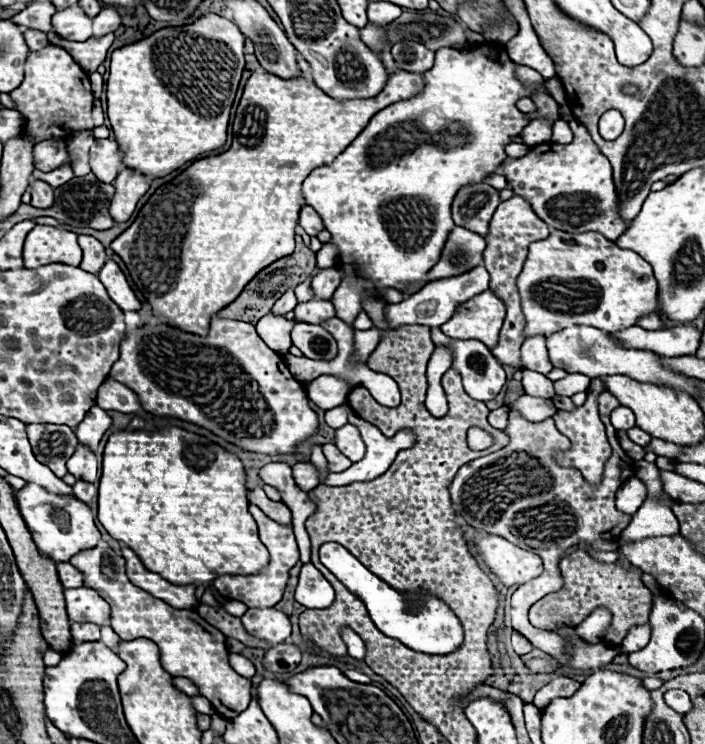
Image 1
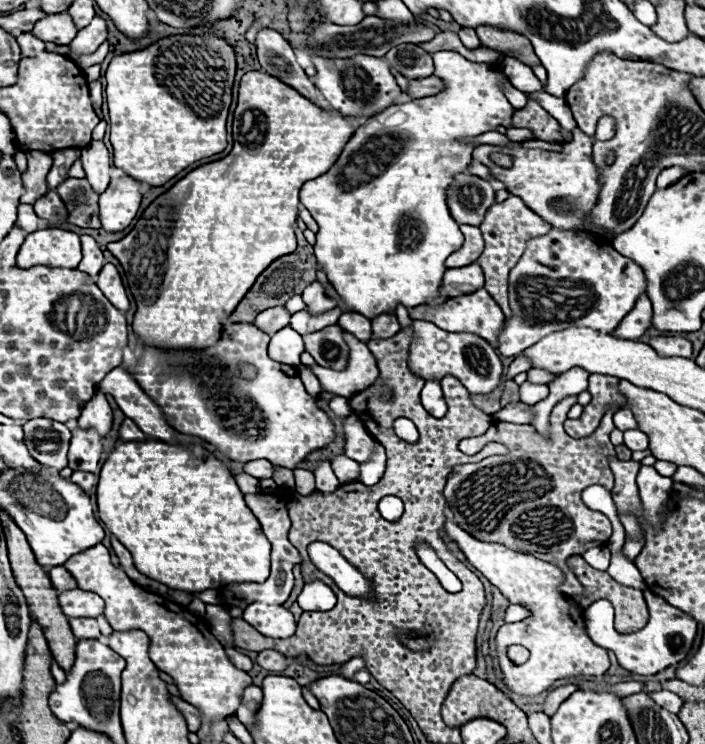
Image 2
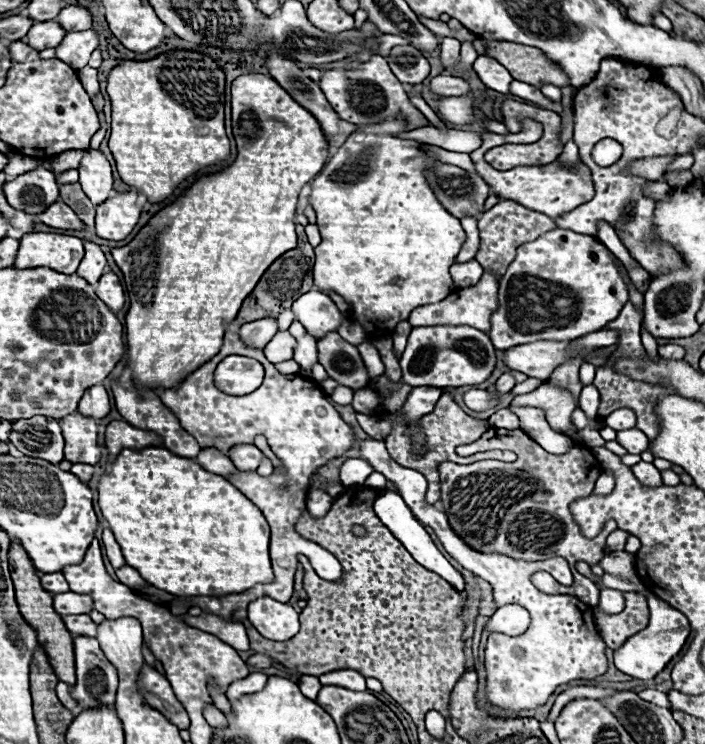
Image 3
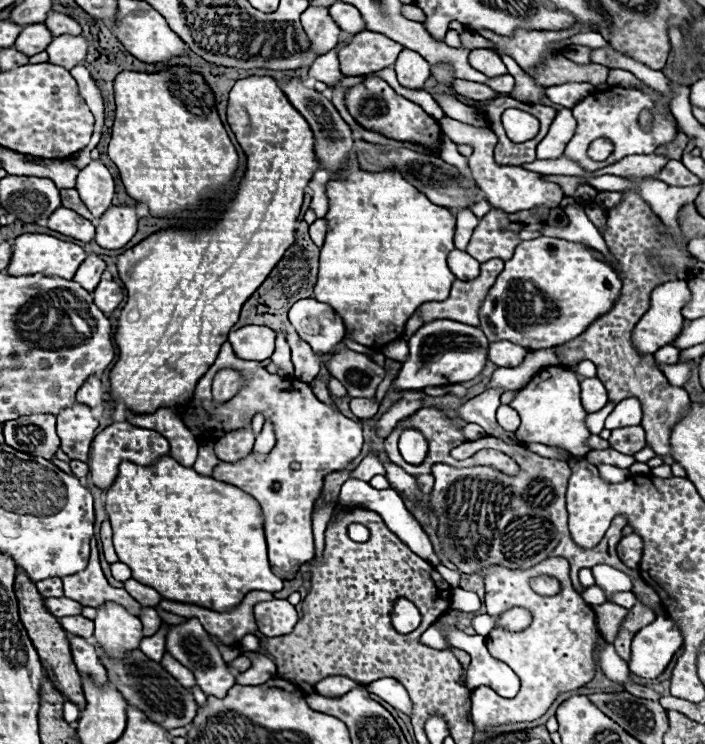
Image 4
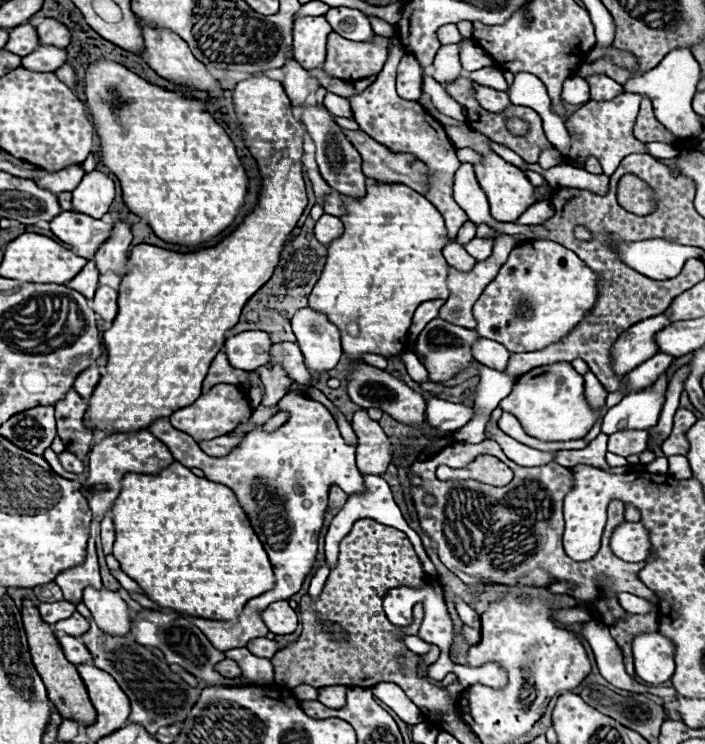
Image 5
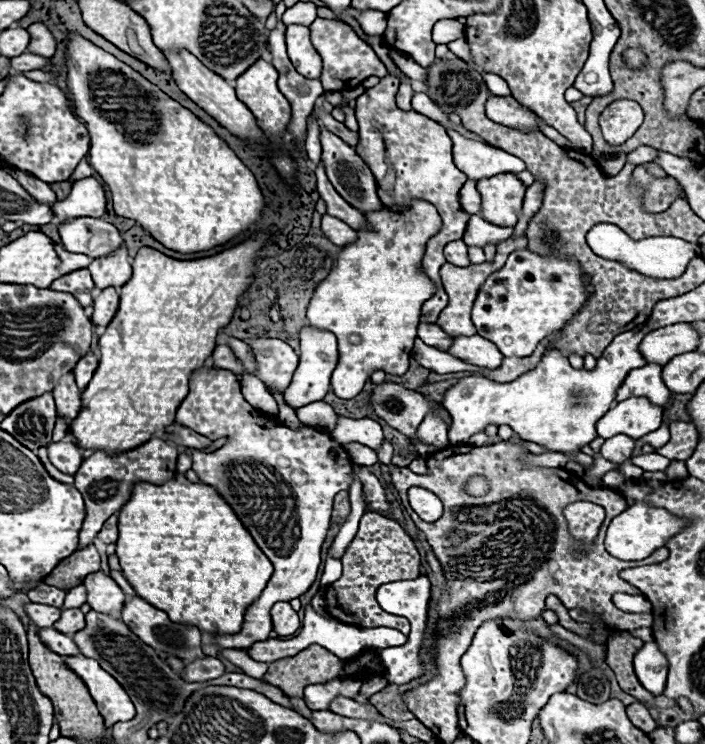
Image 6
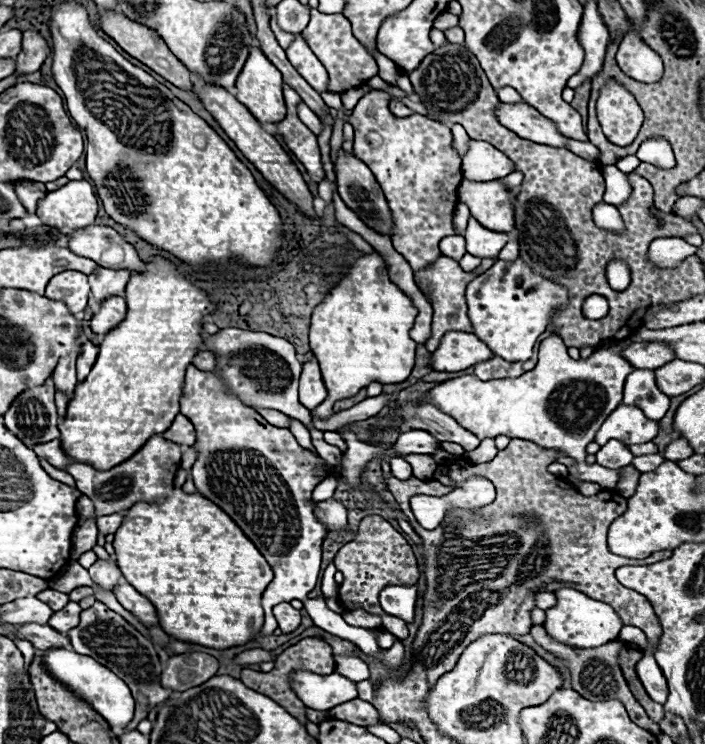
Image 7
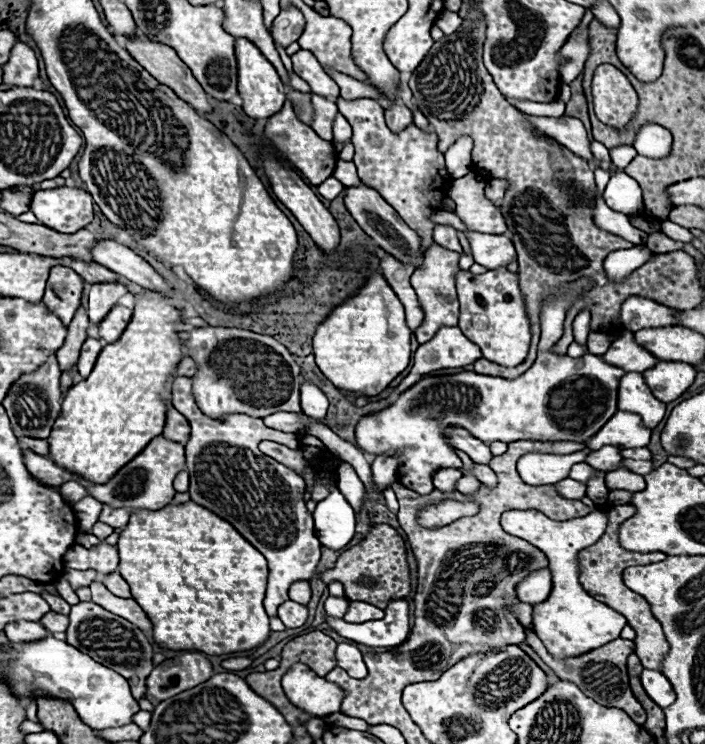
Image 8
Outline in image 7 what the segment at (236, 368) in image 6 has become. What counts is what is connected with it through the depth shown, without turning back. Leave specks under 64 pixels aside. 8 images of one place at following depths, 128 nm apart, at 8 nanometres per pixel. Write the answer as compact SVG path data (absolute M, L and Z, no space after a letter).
M200 350L198 356L194 356L192 364L194 364L196 368L200 368L200 370L214 370L214 366L216 366L216 356L214 356L212 350Z

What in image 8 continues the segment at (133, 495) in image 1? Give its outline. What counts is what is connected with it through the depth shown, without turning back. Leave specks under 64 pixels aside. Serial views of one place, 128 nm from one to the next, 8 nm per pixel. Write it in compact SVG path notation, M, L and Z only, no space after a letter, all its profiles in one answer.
M186 502L162 510L138 510L118 538L118 572L130 584L134 600L142 606L154 624L154 642L170 650L200 650L208 656L242 652L266 642L270 634L268 616L262 606L268 568L264 556L244 540L232 524L220 520L214 512Z

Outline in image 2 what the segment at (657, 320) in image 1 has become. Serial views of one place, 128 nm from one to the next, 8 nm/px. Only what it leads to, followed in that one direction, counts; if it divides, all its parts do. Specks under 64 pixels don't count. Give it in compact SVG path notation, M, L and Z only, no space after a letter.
M646 294L640 296L640 300L636 302L634 310L620 322L620 326L612 332L614 336L620 338L628 338L628 340L636 340L640 338L648 328L652 326L652 306Z

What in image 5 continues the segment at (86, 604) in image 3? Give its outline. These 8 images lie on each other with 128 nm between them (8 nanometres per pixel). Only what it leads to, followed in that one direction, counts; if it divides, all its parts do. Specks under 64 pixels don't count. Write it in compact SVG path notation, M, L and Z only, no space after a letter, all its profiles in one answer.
M60 600L60 602L40 602L38 610L40 610L40 616L42 616L44 622L56 624L56 620L64 620L64 618L72 616L72 612L76 612L76 606L68 604L66 600Z

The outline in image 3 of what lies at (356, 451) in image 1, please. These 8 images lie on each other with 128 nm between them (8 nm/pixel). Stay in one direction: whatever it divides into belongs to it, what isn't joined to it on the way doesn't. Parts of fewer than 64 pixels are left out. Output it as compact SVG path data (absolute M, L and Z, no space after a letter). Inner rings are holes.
M360 440L360 456L370 466L374 466L376 472L382 472L388 480L392 480L404 502L410 506L414 516L430 526L448 554L456 558L466 570L480 576L482 580L492 584L494 602L498 606L504 604L520 604L530 612L530 626L520 636L504 636L503 633L492 632L486 644L486 670L488 670L488 686L486 686L486 700L500 708L538 708L546 704L548 696L558 688L560 684L568 684L570 680L594 680L596 676L602 676L608 670L608 658L606 658L606 644L600 638L596 626L594 626L594 614L588 604L582 604L576 596L568 594L544 594L532 584L532 574L546 570L550 572L562 586L572 584L572 574L568 568L568 562L564 558L548 558L548 560L516 560L504 554L488 554L488 552L476 552L474 548L468 548L460 536L450 528L448 516L434 506L424 502L426 494L426 478L416 472L398 466L394 460L390 460L384 442L380 440ZM514 648L522 648L524 656L516 656Z

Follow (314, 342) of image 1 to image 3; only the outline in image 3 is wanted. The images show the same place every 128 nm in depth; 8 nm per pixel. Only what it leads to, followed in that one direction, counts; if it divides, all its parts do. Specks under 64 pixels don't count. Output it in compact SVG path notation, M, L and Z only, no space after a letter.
M328 332L328 336L316 340L316 348L318 362L326 368L328 376L352 390L362 390L368 384L368 374L356 346L342 340L338 332Z

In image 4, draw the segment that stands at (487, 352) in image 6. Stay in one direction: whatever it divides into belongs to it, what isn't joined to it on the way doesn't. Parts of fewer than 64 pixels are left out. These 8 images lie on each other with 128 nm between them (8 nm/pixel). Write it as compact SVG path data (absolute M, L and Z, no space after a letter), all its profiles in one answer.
M494 342L488 348L488 360L492 360L498 366L512 368L512 366L520 364L526 358L526 354L530 354L530 352L532 350L518 346L518 344L512 344L512 342Z

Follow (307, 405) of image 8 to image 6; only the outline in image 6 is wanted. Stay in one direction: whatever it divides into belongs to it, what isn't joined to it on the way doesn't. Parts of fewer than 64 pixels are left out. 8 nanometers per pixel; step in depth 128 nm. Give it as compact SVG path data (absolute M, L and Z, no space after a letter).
M310 324L300 328L300 364L294 372L292 384L284 390L284 402L290 408L300 408L310 402L322 400L330 388L330 374L338 362L338 344L332 332L322 332L320 328L312 328Z

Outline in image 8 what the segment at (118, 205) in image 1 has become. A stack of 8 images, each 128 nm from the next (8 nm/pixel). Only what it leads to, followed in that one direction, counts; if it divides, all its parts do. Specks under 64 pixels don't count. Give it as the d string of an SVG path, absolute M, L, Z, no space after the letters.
M118 280L116 282L92 284L92 288L88 292L88 302L86 302L90 324L98 324L100 320L104 320L104 316L110 312L110 308L126 292L128 292L128 288L122 282L118 282Z

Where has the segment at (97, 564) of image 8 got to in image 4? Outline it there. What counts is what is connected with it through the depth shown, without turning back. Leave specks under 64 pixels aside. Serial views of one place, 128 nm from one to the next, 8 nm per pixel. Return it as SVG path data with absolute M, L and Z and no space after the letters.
M104 604L96 610L94 640L100 644L100 648L104 648L106 656L122 660L124 652L136 650L140 646L140 640L144 638L140 618L128 614L116 604Z

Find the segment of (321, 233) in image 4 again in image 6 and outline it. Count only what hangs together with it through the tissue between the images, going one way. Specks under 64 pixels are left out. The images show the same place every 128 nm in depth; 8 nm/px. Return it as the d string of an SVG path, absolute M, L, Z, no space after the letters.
M328 214L322 216L322 234L328 236L328 240L332 240L334 244L340 244L340 246L346 246L346 244L356 240L356 232L348 224L344 224L342 220L328 216Z

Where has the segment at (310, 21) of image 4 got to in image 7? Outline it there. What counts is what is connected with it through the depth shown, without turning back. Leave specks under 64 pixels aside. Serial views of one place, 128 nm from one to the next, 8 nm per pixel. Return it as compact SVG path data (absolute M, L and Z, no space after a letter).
M296 34L294 42L290 44L290 48L286 48L288 60L292 62L292 66L298 70L300 76L304 76L304 80L308 80L308 84L318 90L318 92L326 92L328 88L328 74L326 68L320 64L320 60L310 52L306 40L302 34Z

